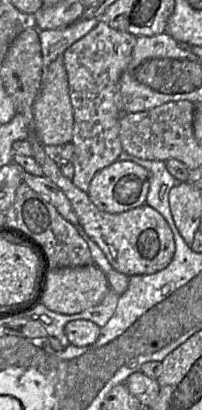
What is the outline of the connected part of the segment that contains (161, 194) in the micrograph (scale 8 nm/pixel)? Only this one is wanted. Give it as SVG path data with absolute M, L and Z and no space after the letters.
M122 153L119 156L121 161L131 161L149 172L149 190L145 204L157 210L172 227L176 227L168 201L170 189L178 182L166 169L164 161L150 161Z

